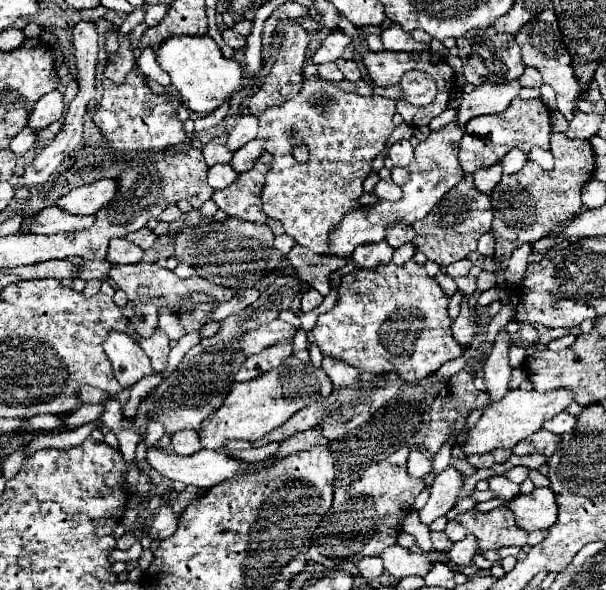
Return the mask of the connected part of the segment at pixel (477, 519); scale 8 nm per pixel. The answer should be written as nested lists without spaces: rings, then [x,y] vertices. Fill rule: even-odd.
[[[496,507],[488,513],[474,509],[448,521],[446,535],[452,541],[464,539],[468,533],[476,535],[480,549],[498,549],[504,545],[526,545],[526,531],[516,527],[514,515],[508,507]]]

